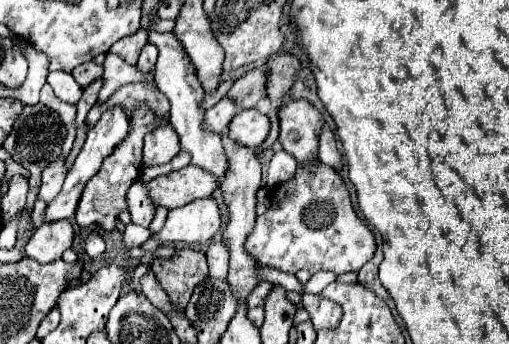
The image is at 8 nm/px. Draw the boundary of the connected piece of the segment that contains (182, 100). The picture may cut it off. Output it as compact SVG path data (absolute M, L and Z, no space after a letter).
M149 33L149 41L153 45L157 45L159 49L159 59L155 65L155 83L159 87L161 93L165 93L165 97L171 101L171 111L169 111L169 123L175 127L177 135L179 135L179 143L181 143L181 151L187 151L191 155L191 163L213 173L217 183L221 185L223 181L223 173L227 171L227 157L223 153L223 145L221 145L221 137L215 133L207 133L203 131L201 123L203 123L203 111L199 109L199 103L205 95L197 75L195 75L195 67L191 65L191 59L187 57L185 49L181 47L181 43L177 41L175 35L169 33Z

